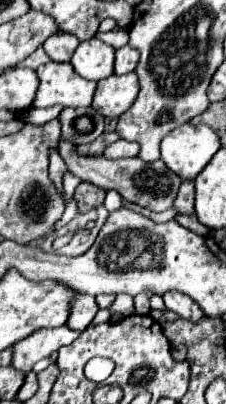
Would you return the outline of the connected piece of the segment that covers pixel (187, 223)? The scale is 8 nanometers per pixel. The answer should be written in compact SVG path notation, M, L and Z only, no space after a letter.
M192 214L192 216L176 216L174 220L176 220L180 226L184 226L184 228L192 230L194 234L200 234L200 236L204 236L204 234L208 234L208 232L210 232L206 226L202 226L202 224L198 222L196 214Z

